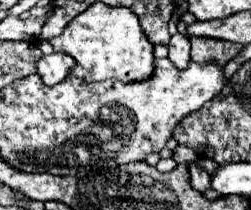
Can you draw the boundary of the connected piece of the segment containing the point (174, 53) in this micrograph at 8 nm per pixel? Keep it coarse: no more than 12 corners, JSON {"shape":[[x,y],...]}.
{"shape":[[173,34],[167,48],[179,70],[189,64],[189,38]]}

